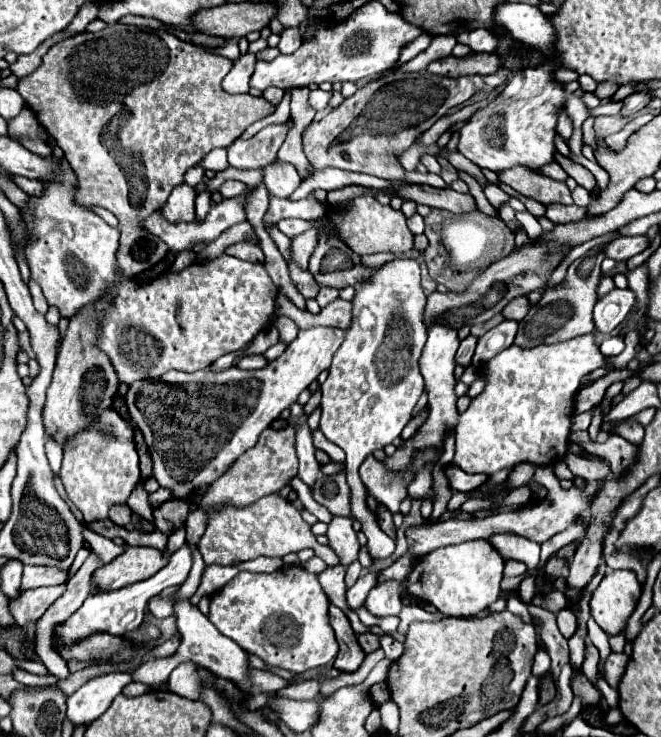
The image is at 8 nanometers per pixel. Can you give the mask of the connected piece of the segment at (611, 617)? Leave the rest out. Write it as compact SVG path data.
M611 571L601 579L589 601L591 617L605 633L617 635L635 611L639 595L641 585L635 571Z

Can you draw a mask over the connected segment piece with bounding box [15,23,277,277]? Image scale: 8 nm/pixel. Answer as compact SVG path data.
M111 23L107 25L103 31L99 33L79 33L79 35L73 35L57 45L53 45L41 65L29 73L27 77L19 79L17 83L17 91L21 93L21 97L25 99L27 107L35 113L37 121L57 139L59 147L63 149L65 153L65 159L69 161L69 165L73 167L73 171L77 173L79 177L79 183L81 183L81 189L77 193L77 201L81 201L83 205L101 205L105 209L109 209L117 219L119 219L119 231L121 231L121 239L119 239L119 249L117 249L117 273L121 277L135 277L137 273L143 273L147 269L151 269L153 265L157 265L165 255L167 255L167 245L157 237L157 235L151 235L145 227L143 227L143 221L153 215L157 209L161 209L161 205L165 205L167 197L171 195L171 191L183 183L183 175L187 169L195 167L209 151L213 151L215 147L229 147L235 139L241 137L241 133L253 125L255 121L275 113L275 105L269 103L265 97L253 97L249 93L243 93L243 95L231 95L227 91L221 89L221 81L223 77L229 73L233 61L215 53L213 49L207 49L207 47L199 47L199 45L193 45L193 43L187 43L179 37L175 37L173 33L165 31L165 29L147 29L147 27L135 27L135 25L123 25L123 23Z

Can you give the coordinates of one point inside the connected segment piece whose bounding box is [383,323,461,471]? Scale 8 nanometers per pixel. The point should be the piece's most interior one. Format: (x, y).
(437, 364)

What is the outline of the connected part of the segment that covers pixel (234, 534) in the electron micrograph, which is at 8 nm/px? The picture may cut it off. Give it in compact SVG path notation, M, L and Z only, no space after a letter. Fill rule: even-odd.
M279 493L259 499L257 503L237 509L237 507L223 507L211 513L209 525L201 541L197 543L205 565L219 563L219 565L233 565L239 561L265 557L285 557L287 553L299 553L305 547L311 547L315 554L328 566L339 564L339 558L329 545L320 545L311 533L311 527L303 521L301 513Z

